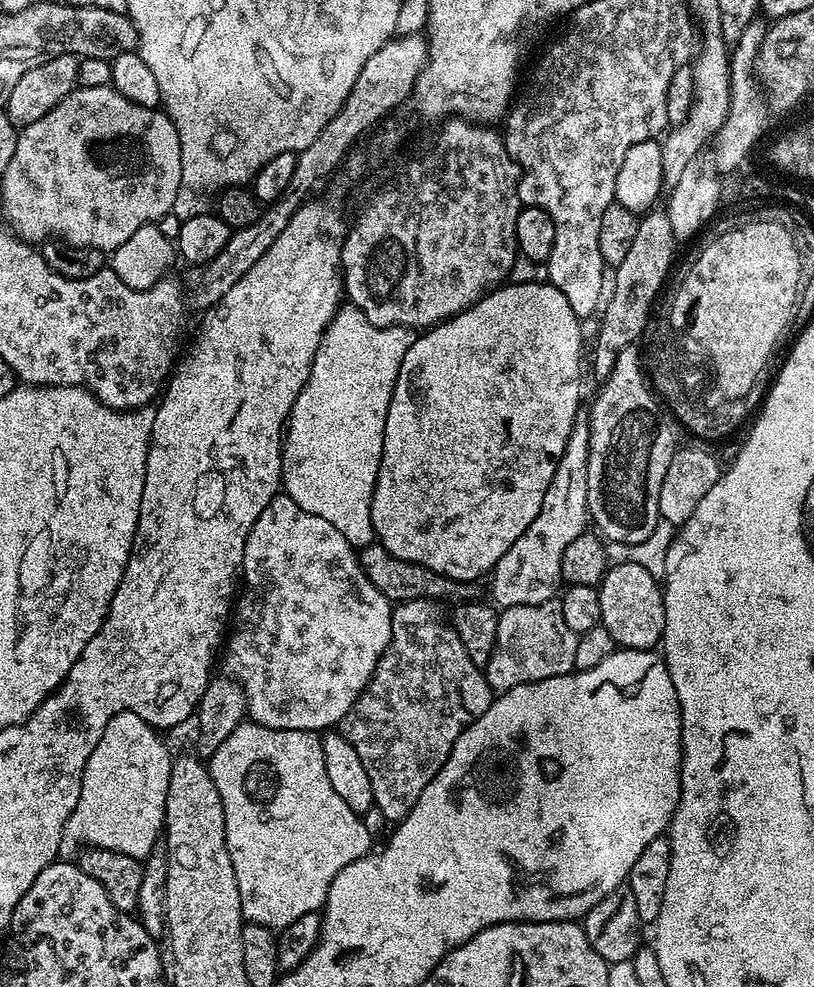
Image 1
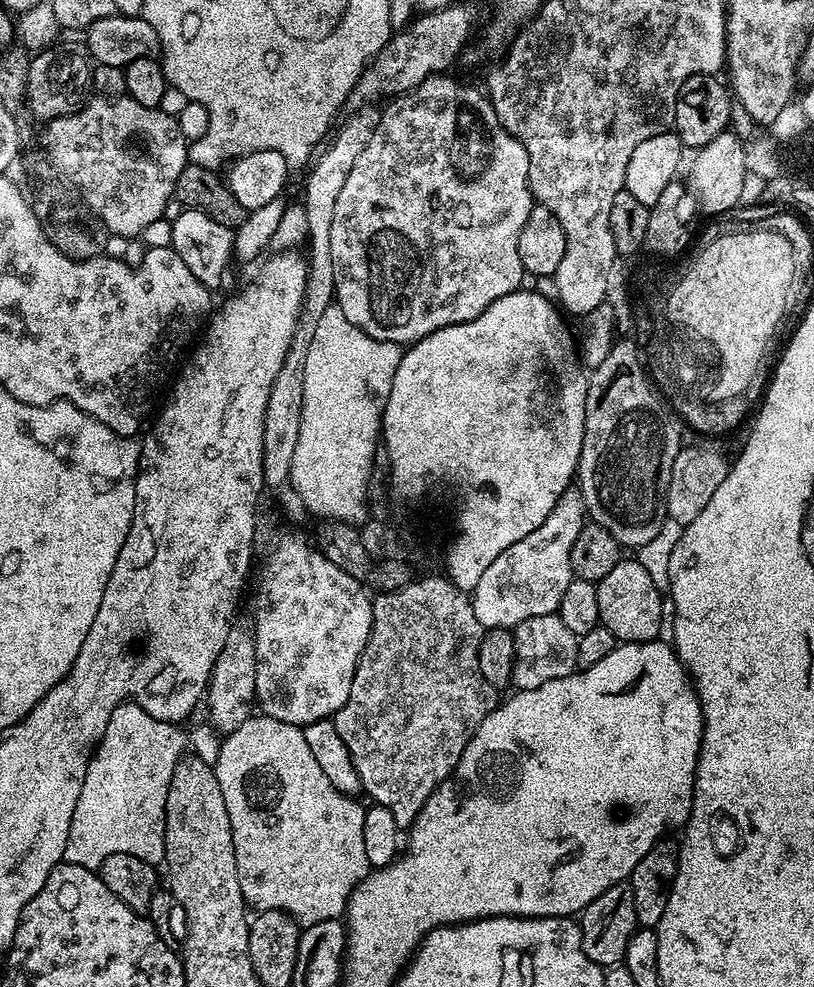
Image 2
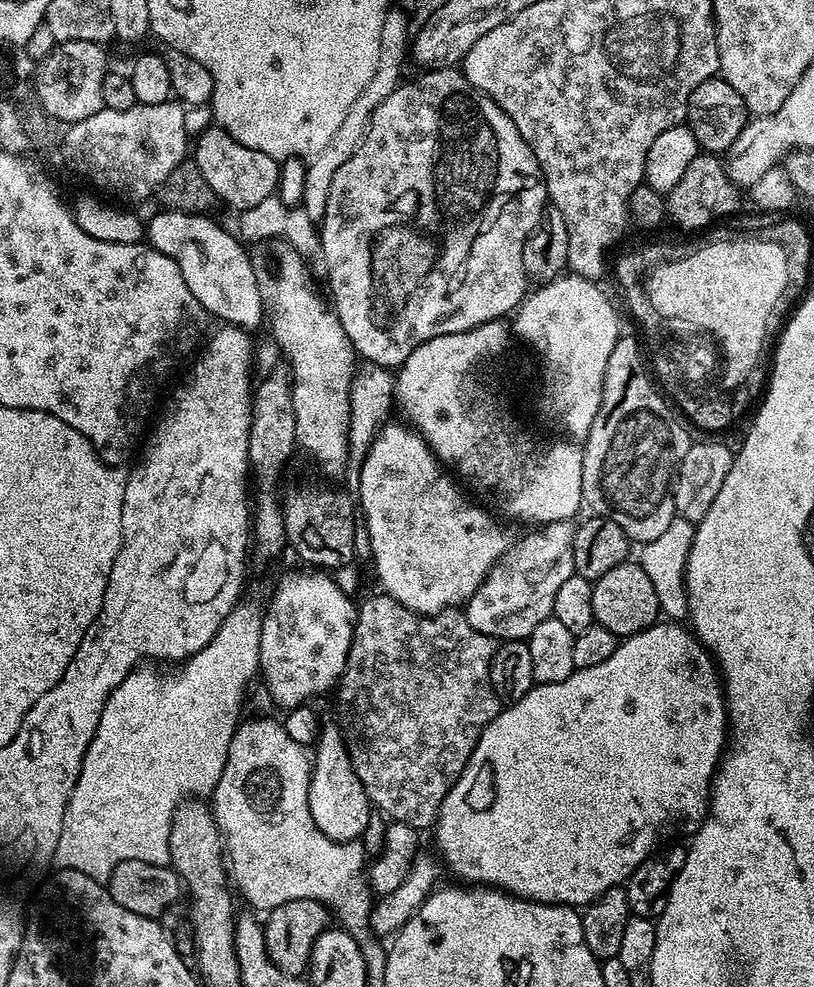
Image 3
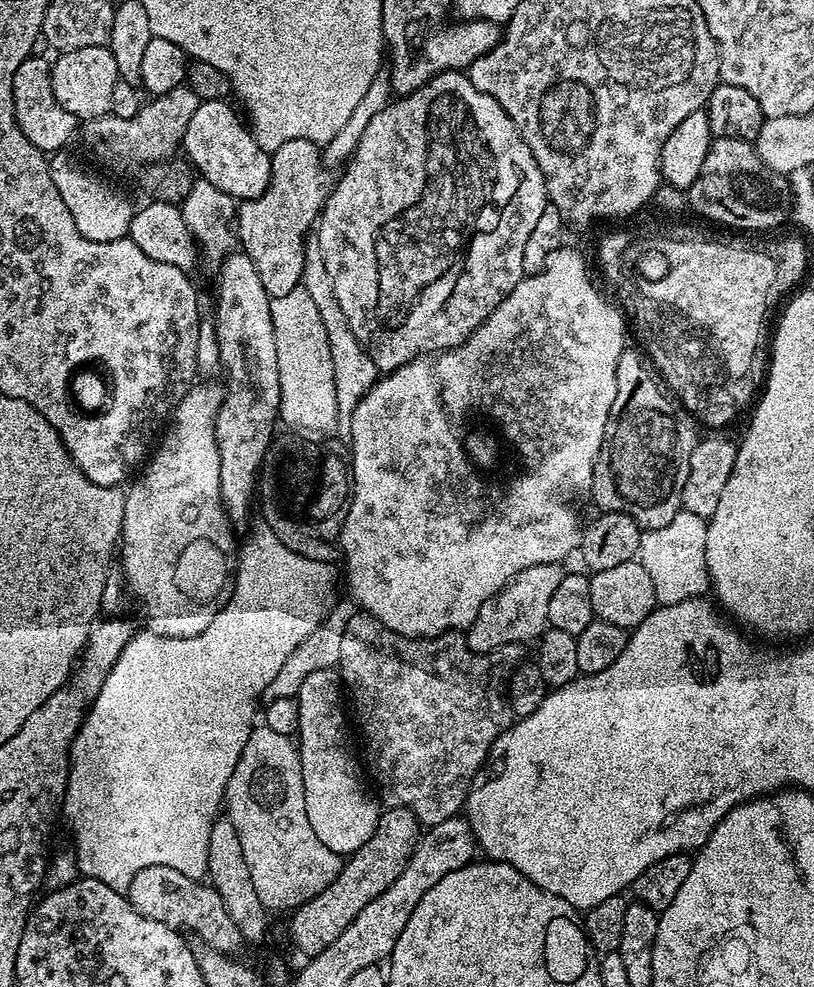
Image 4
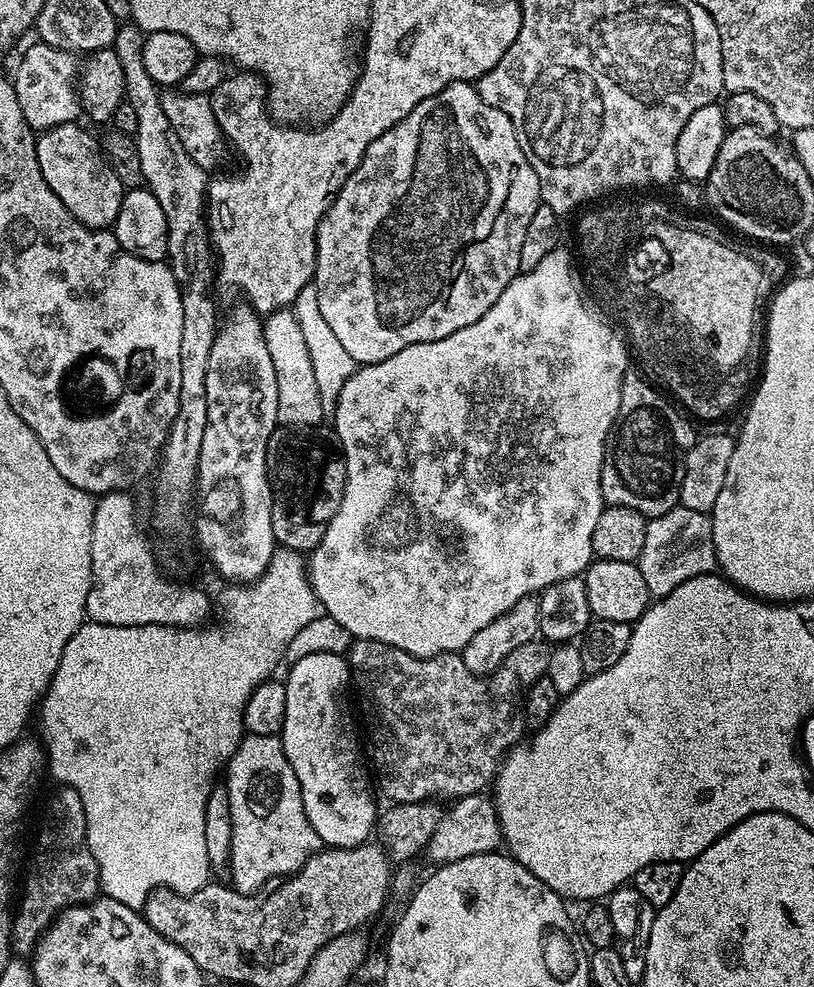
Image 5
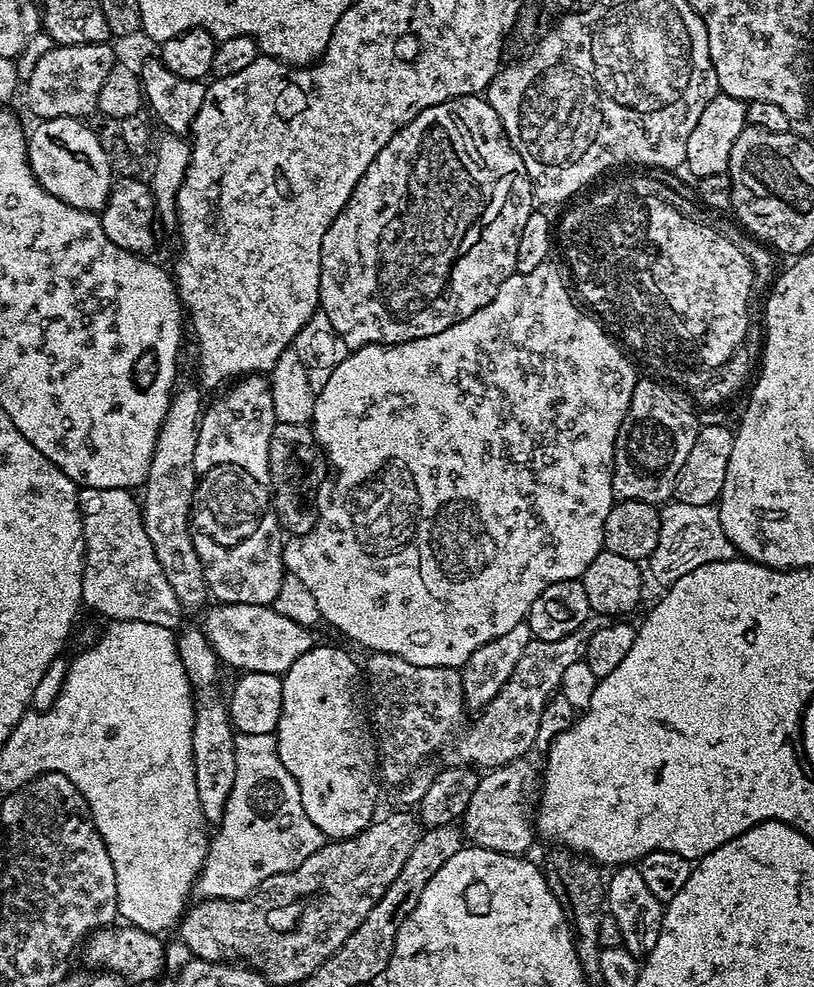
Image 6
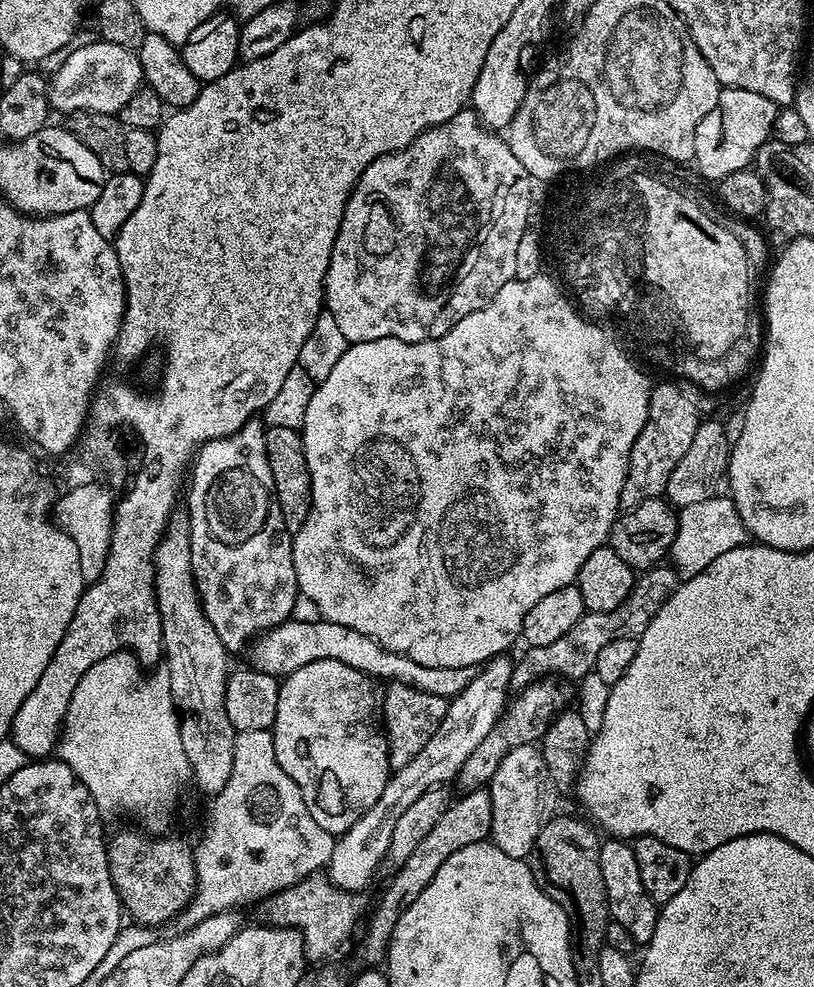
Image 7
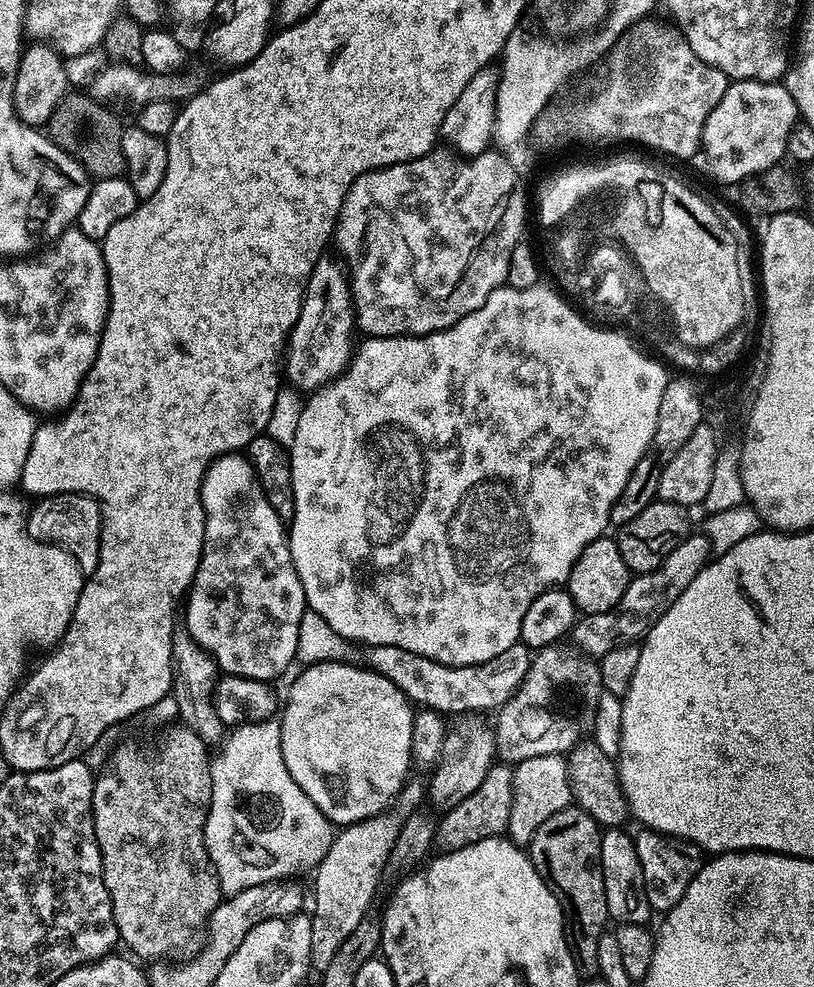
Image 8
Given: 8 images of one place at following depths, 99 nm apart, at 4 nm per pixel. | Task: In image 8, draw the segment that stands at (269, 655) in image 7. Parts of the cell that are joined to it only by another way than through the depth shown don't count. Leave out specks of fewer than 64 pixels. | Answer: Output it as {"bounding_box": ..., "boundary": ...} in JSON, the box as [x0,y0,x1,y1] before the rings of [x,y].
{"bounding_box":[367,642,533,714],"boundary":[[[519,642],[510,646],[506,654],[490,658],[490,662],[457,668],[449,664],[439,664],[422,654],[410,654],[410,650],[402,650],[402,646],[374,644],[367,649],[367,652],[367,667],[390,678],[390,682],[394,682],[394,686],[398,686],[398,690],[402,690],[402,694],[408,697],[413,705],[441,714],[484,712],[487,708],[500,709],[515,694],[522,678],[526,678],[526,670],[533,658],[530,649]]]}

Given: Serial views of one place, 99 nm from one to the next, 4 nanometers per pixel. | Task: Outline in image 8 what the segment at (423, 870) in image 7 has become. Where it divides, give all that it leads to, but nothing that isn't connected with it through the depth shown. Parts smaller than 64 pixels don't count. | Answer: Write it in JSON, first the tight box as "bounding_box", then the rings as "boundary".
{"bounding_box":[434,762,512,853],"boundary":[[[503,762],[493,763],[492,769],[482,778],[482,786],[470,794],[470,798],[458,802],[454,810],[443,813],[436,824],[434,837],[435,847],[441,853],[453,852],[466,846],[474,846],[474,842],[482,842],[486,838],[504,836],[508,830],[510,802],[512,801],[512,768]]]}

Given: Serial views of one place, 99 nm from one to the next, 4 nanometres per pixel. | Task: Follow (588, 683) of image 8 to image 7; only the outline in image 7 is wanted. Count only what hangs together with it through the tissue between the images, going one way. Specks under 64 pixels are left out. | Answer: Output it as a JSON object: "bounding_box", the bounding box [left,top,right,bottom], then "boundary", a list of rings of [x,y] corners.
{"bounding_box":[455,678,568,794],"boundary":[[[540,678],[535,684],[519,689],[511,697],[510,707],[502,713],[494,730],[490,730],[490,734],[482,738],[482,746],[478,746],[478,750],[474,750],[470,758],[466,758],[462,770],[456,775],[455,783],[460,784],[461,793],[467,794],[487,786],[494,778],[494,770],[498,770],[502,758],[506,758],[510,750],[523,744],[536,744],[543,737],[556,713],[565,707],[564,699],[567,698],[568,692],[560,684],[563,683],[556,678]]]}

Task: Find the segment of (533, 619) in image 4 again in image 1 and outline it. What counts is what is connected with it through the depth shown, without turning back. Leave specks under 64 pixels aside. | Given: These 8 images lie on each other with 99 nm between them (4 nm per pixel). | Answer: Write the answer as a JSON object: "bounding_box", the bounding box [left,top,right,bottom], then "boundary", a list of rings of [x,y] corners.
{"bounding_box":[491,406,590,610],"boundary":[[[582,406],[576,415],[566,450],[558,460],[558,470],[550,478],[546,498],[542,498],[542,510],[526,526],[522,538],[502,554],[492,569],[491,603],[503,610],[510,606],[532,606],[553,599],[561,591],[562,554],[566,546],[578,538],[589,527],[588,515],[588,463],[590,462],[590,422],[588,408]]]}

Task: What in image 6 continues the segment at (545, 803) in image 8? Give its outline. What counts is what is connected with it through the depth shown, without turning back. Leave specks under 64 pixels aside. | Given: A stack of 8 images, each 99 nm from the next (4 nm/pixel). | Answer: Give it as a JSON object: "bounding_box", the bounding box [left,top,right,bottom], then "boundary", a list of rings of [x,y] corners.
{"bounding_box":[462,758,538,856],"boundary":[[[521,758],[481,775],[462,817],[462,832],[469,845],[495,852],[509,852],[511,856],[527,853],[534,837],[534,820],[530,808],[528,812],[528,799],[531,796],[533,799],[538,788],[538,772],[532,769],[530,761]]]}

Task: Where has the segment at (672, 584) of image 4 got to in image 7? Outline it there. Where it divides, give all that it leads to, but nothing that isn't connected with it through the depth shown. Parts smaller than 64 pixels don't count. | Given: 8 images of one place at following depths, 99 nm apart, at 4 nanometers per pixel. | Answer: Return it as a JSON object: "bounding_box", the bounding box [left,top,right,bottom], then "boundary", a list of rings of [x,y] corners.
{"bounding_box":[670,494,750,578],"boundary":[[[717,494],[706,498],[706,502],[694,502],[694,506],[679,509],[676,517],[676,533],[670,553],[671,567],[681,577],[687,578],[706,570],[714,558],[749,543],[750,534],[734,506],[731,495]]]}

